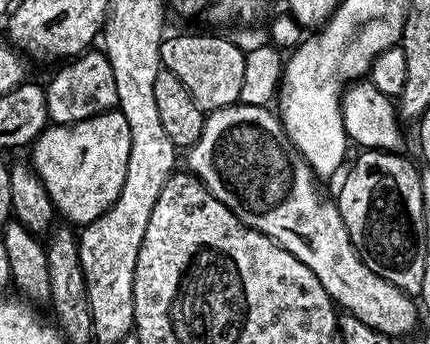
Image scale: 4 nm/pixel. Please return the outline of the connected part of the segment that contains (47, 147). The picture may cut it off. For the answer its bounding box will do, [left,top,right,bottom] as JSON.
[30,108,130,228]

